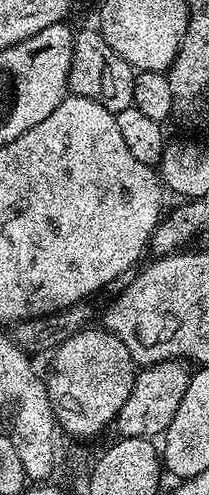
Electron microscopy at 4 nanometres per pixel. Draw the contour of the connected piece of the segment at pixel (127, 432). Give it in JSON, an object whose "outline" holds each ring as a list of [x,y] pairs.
{"outline":[[[179,360],[158,362],[152,366],[144,366],[136,373],[133,392],[129,392],[129,400],[125,400],[125,408],[116,416],[113,430],[119,438],[158,439],[167,433],[173,416],[177,416],[177,408],[181,408],[181,400],[185,397],[185,388],[189,388],[192,371],[183,367]]]}

